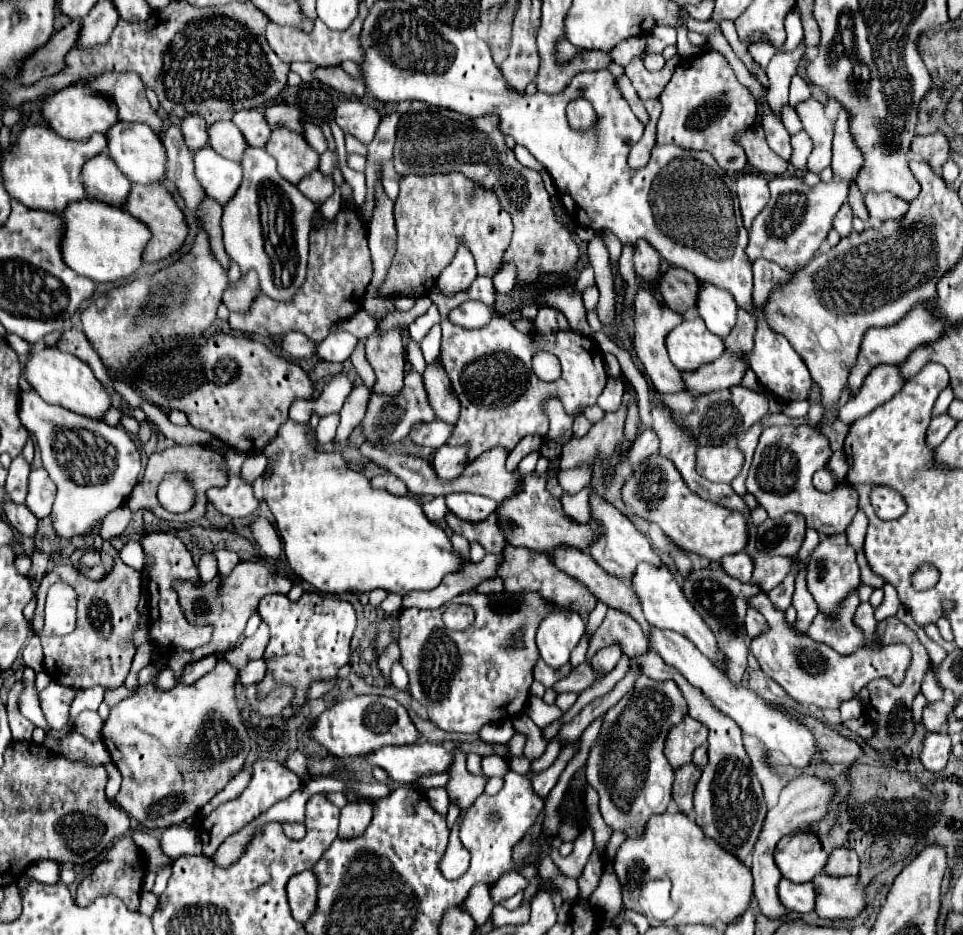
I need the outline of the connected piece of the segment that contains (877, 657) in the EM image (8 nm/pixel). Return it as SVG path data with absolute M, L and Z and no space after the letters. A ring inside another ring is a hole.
M765 592L753 598L753 606L761 614L765 614L769 630L753 638L749 650L757 658L761 670L777 684L781 684L799 704L815 704L817 708L839 708L841 702L857 696L857 692L875 678L887 678L893 684L901 684L911 664L911 650L905 644L891 644L879 652L857 650L843 656L827 644L815 642L803 632L793 630L793 626L789 626L785 620L785 612L777 610Z

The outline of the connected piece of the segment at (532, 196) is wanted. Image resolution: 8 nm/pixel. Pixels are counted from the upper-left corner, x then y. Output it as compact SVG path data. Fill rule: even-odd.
M403 102L397 106L397 110L401 118L397 124L393 150L395 172L399 176L463 172L481 188L491 190L513 218L513 236L505 250L501 266L515 266L517 284L521 288L543 284L545 276L549 274L561 278L575 270L579 262L579 246L567 228L555 220L551 196L543 186L541 174L537 170L521 166L513 150L507 148L505 136L499 130L499 118L495 114L469 118L423 102ZM537 248L541 248L541 254L535 252Z

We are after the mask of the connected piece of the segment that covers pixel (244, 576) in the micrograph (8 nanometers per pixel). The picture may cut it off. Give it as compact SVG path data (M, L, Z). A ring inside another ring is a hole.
M245 560L239 562L227 576L219 576L217 574L211 582L197 583L196 580L188 580L183 583L175 583L174 590L177 592L177 596L179 596L179 606L181 606L181 610L185 614L189 612L191 616L195 616L193 614L193 600L199 598L199 596L207 598L209 612L203 614L203 616L195 616L195 626L213 626L213 635L211 642L201 646L201 648L195 648L195 650L175 648L171 652L171 656L169 656L167 666L179 676L181 670L185 668L185 664L188 664L188 662L196 662L205 656L211 656L211 654L219 656L231 650L239 642L239 638L243 636L245 624L251 618L251 614L257 610L259 600L263 596L267 596L267 594L273 594L273 592L287 594L291 590L291 586L293 586L293 582L289 578L285 578L285 576L279 576L275 570L269 570L269 568L265 568L265 566L257 564L257 562L245 562ZM181 652L187 652L189 656L181 656Z

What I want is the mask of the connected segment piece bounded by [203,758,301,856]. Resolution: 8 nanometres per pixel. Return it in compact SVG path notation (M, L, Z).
M257 758L253 762L251 780L249 780L247 788L243 790L243 794L239 798L235 798L235 800L229 800L229 802L221 804L217 810L213 810L209 816L205 816L205 824L203 824L203 854L205 856L213 856L215 850L223 844L223 840L227 836L239 832L251 820L255 820L259 814L263 814L267 808L271 808L275 802L289 798L299 788L301 788L301 780L289 768L285 768L277 760Z

